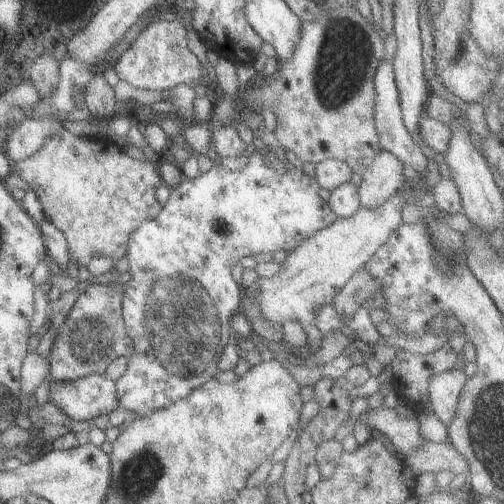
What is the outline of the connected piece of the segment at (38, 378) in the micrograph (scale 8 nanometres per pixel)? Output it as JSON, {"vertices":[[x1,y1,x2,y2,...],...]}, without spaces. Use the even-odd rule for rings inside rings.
{"vertices":[[36,351,28,353,23,359,19,373,19,396,29,400,47,377,50,378,47,358]]}

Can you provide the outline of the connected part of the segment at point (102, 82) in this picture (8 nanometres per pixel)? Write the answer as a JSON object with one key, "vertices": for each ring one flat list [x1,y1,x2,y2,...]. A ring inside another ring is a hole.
{"vertices":[[100,70,94,74,82,98,84,106,94,114,94,117,110,117,118,112,118,101,113,88,102,76]]}

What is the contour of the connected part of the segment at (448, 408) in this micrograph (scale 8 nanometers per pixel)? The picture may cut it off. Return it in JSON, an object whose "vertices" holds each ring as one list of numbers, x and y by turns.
{"vertices":[[461,368,436,374,428,384,428,399,433,414,444,425,448,425,457,410,459,395,468,378]]}

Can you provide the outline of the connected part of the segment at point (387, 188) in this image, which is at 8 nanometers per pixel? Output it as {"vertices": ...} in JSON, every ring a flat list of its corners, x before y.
{"vertices":[[382,150,374,161,366,168,366,172,361,175,362,182,357,188,359,202,362,207,374,209,381,206,388,198,392,197,404,184,403,165,394,157,394,154]]}

